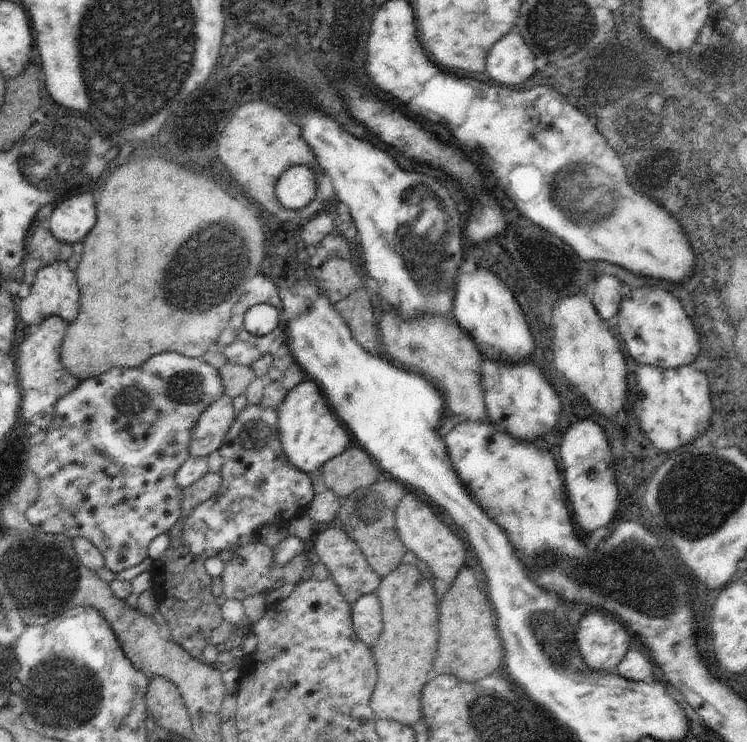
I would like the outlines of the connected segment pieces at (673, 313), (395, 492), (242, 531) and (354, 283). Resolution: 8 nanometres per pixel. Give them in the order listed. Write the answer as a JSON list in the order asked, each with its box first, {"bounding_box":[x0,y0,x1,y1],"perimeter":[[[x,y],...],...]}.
[{"bounding_box":[618,288,700,370],"perimeter":[[[632,288],[620,302],[618,330],[630,356],[648,366],[664,370],[682,368],[696,362],[700,344],[692,320],[686,316],[682,304],[662,288]]]},{"bounding_box":[336,482,407,579],"perimeter":[[[378,482],[374,486],[369,485],[352,492],[346,497],[345,503],[336,516],[336,527],[346,532],[364,553],[370,568],[383,579],[388,576],[398,565],[402,564],[402,558],[406,555],[407,548],[398,536],[395,518],[400,500],[404,498],[406,490],[394,482]]]},{"bounding_box":[182,405,315,564],"perimeter":[[[248,405],[235,417],[230,430],[219,448],[224,458],[221,468],[222,482],[216,496],[203,502],[182,526],[182,544],[188,552],[205,564],[209,558],[219,556],[224,550],[235,551],[256,540],[258,533],[266,524],[287,524],[291,518],[305,513],[307,506],[315,497],[312,480],[308,474],[298,470],[288,462],[286,452],[282,448],[280,432],[278,432],[278,412],[274,409],[262,408],[260,405]]]},{"bounding_box":[317,258,362,305],"perimeter":[[[331,258],[322,264],[317,280],[330,304],[335,305],[362,287],[362,277],[354,269],[350,261],[343,258]]]}]

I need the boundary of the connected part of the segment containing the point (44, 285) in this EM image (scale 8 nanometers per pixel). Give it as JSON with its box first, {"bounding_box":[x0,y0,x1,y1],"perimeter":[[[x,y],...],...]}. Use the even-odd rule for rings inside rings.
{"bounding_box":[16,262,80,325],"perimeter":[[[54,262],[36,273],[34,282],[30,287],[30,294],[25,299],[16,300],[17,314],[28,325],[40,324],[50,316],[59,316],[68,323],[74,322],[78,316],[78,302],[80,302],[80,290],[76,284],[75,271],[68,267],[66,262]]]}

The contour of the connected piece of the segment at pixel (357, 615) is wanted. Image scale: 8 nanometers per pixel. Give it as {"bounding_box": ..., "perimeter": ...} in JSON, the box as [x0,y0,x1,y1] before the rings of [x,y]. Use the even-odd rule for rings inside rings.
{"bounding_box":[352,591,383,649],"perimeter":[[[376,591],[365,594],[352,604],[352,620],[356,636],[371,649],[383,629],[381,604]]]}

